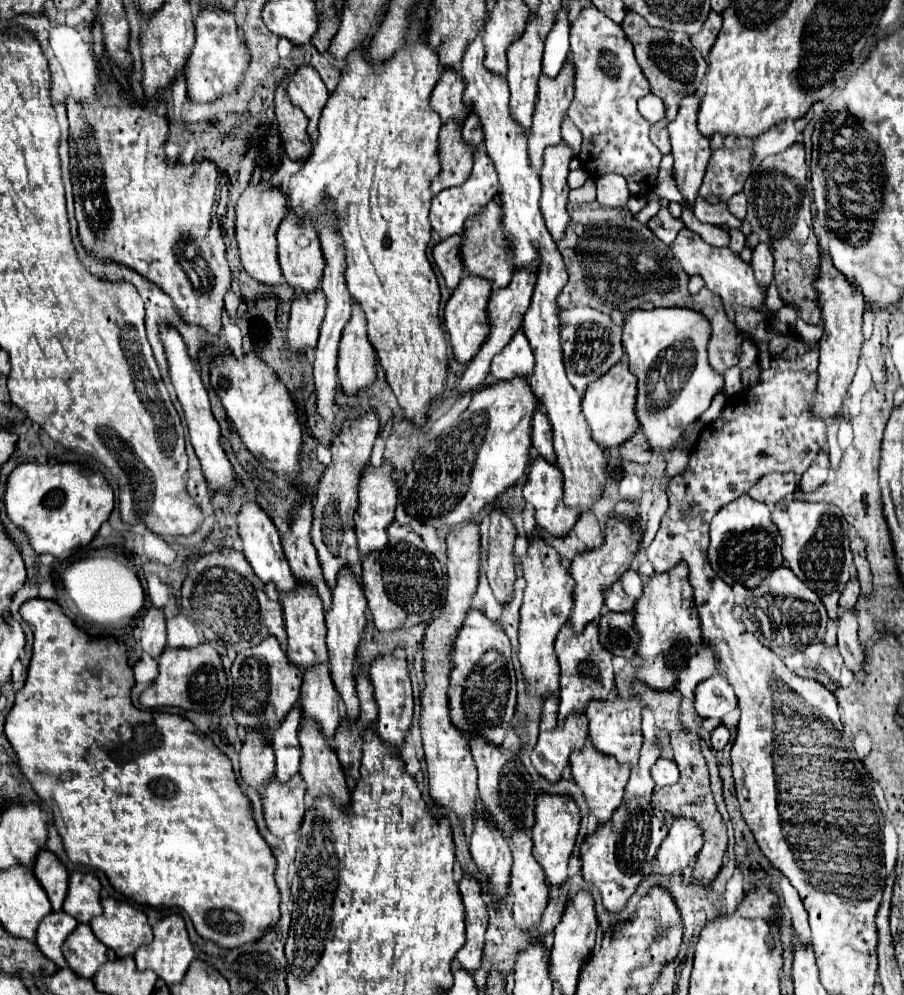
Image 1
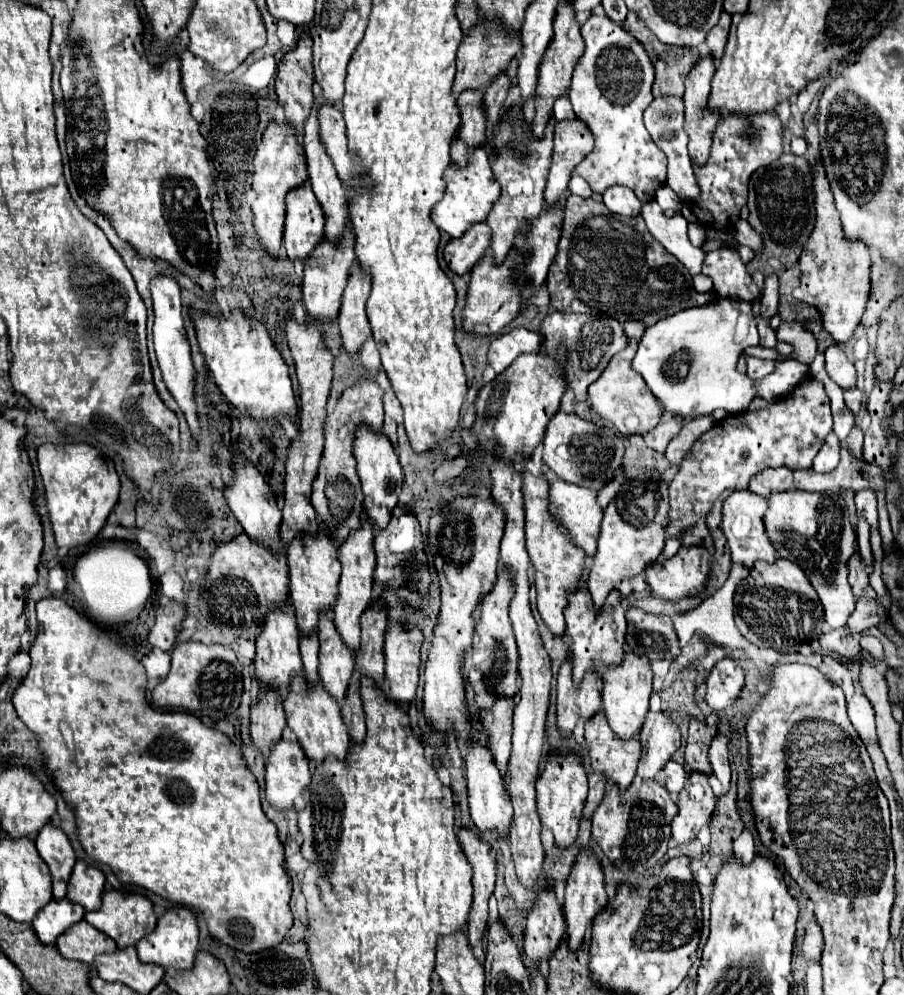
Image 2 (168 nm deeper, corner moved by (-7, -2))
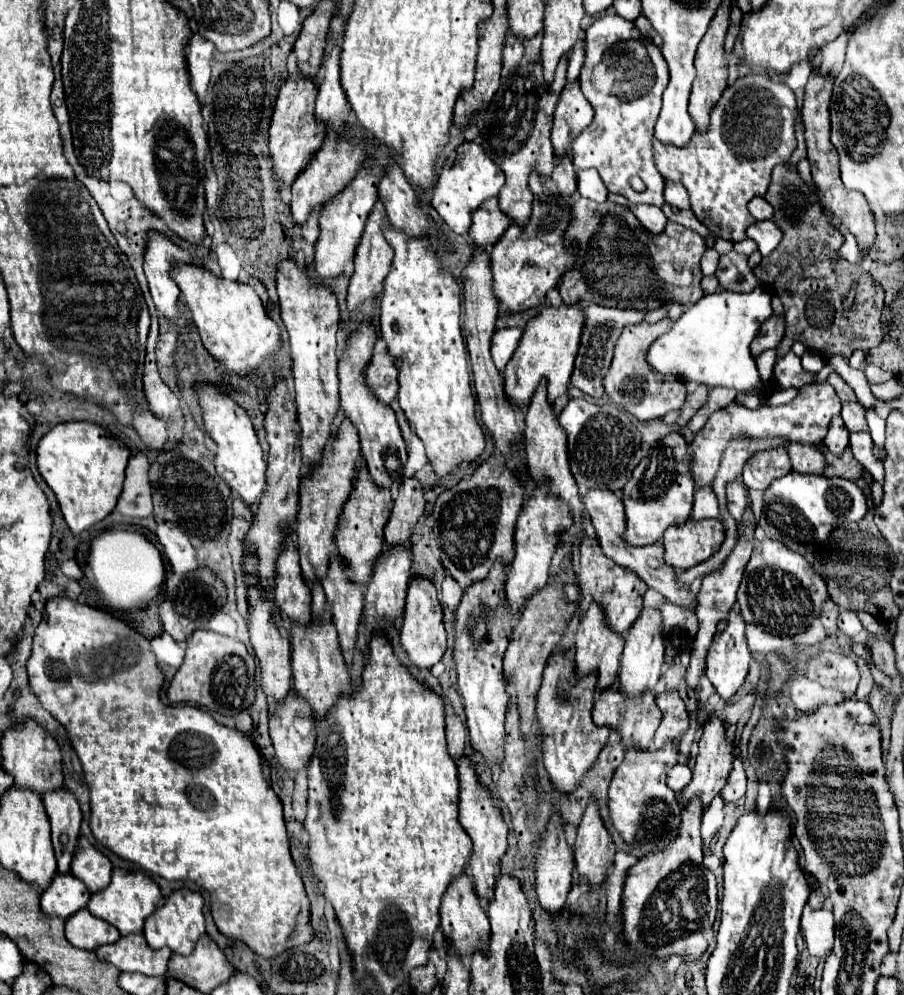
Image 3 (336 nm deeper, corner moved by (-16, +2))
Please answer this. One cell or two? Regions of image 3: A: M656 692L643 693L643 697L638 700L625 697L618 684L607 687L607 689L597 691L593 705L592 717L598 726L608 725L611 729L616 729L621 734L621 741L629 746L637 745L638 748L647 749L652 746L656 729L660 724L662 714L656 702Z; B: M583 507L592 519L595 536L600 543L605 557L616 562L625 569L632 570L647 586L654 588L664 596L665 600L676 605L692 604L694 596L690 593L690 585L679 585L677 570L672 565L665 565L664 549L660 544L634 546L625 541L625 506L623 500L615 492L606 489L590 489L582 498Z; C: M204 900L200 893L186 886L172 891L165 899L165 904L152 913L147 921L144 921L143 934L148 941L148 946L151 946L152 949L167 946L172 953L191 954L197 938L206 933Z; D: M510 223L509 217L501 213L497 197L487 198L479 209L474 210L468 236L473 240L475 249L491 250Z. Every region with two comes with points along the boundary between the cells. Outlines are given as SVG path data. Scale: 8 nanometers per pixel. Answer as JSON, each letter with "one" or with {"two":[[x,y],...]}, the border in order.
{"A":"one","B":"one","C":"one","D":"one"}

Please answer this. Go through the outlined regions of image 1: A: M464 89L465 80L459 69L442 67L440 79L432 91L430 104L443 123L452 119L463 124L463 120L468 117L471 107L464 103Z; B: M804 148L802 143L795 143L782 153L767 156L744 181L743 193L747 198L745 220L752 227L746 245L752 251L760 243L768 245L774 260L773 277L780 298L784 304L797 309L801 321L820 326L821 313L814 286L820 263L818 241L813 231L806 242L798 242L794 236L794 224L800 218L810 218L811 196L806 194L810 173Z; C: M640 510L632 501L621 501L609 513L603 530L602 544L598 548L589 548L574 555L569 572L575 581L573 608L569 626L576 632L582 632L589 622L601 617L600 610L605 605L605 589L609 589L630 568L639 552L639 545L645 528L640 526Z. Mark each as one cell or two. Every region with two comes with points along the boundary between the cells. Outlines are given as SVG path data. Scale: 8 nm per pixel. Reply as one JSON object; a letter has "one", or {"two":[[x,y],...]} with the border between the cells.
{"A":"one","B":"one","C":"one"}

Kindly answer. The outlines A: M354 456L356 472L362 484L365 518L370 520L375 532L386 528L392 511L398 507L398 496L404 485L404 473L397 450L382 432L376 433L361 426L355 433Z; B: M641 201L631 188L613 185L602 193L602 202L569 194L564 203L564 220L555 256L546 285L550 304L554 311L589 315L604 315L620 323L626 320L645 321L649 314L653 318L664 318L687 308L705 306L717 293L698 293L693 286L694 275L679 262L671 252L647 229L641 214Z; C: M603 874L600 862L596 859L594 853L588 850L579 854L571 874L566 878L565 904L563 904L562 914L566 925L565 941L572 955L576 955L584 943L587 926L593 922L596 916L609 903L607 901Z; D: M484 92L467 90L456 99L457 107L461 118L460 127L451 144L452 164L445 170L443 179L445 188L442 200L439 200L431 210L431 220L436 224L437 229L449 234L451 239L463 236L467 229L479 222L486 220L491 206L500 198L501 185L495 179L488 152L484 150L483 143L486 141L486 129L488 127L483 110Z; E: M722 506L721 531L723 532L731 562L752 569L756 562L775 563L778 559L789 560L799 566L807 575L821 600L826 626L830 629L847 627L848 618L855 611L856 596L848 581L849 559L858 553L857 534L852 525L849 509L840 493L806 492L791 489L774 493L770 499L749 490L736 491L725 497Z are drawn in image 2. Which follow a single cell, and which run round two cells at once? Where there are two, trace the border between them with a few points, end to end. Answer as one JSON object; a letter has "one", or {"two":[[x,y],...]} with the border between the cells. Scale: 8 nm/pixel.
{"A":"one","B":{"two":[[602,200],[614,213],[621,213],[627,216],[639,215]]},"C":"one","D":{"two":[[482,146],[477,147],[470,154],[468,162],[462,168],[452,164]]},"E":{"two":[[768,499],[767,509],[762,518],[763,525],[778,558]]}}

